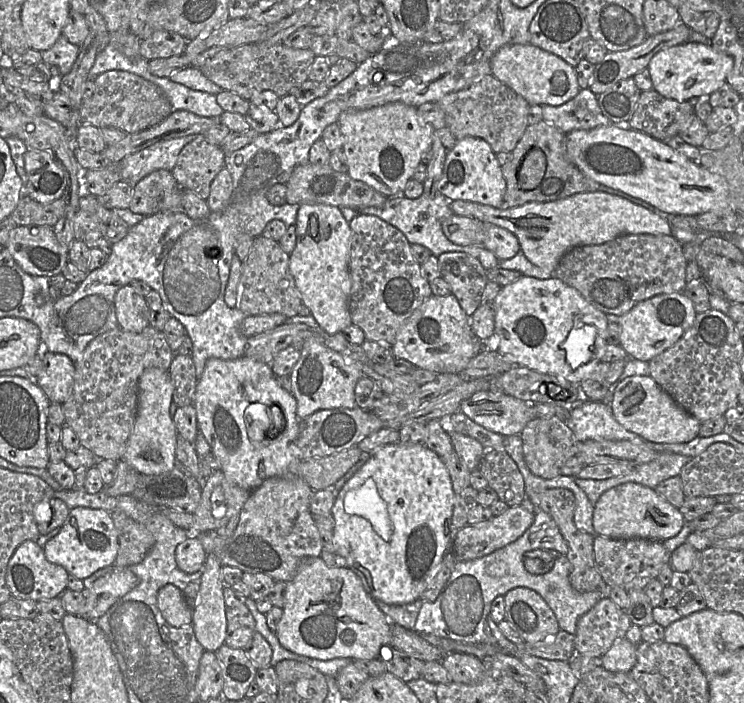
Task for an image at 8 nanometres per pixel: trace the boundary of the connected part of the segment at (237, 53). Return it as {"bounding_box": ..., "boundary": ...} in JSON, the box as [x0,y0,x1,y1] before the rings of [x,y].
{"bounding_box":[200,42,315,100],"boundary":[[[257,42],[220,51],[207,60],[200,70],[223,90],[231,91],[246,100],[263,91],[271,91],[283,97],[291,89],[309,80],[308,74],[315,57],[311,49],[294,49],[285,44],[265,46]]]}

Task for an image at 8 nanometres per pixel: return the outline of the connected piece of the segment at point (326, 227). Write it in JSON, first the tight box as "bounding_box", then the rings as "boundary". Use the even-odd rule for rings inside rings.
{"bounding_box":[289,204,352,334],"boundary":[[[302,204],[295,223],[297,242],[289,255],[289,269],[302,303],[306,305],[319,327],[328,334],[337,334],[352,324],[349,298],[352,281],[349,271],[351,230],[340,208],[325,204]]]}

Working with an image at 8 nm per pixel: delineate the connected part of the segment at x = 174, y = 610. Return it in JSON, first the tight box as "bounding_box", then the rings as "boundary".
{"bounding_box":[157,584,192,627],"boundary":[[[172,584],[159,589],[157,607],[167,623],[173,627],[192,623],[192,607],[187,604],[183,591]]]}

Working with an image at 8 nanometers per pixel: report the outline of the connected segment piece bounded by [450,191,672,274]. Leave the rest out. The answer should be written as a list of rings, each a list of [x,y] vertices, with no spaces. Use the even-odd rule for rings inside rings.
[[[604,192],[574,194],[558,201],[530,202],[513,208],[494,208],[470,201],[450,202],[453,214],[493,224],[511,232],[519,241],[520,251],[535,266],[554,273],[561,258],[579,246],[600,245],[620,235],[671,235],[667,217],[659,216],[630,201]]]

